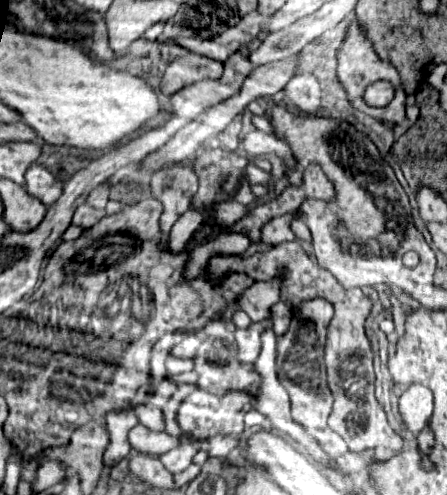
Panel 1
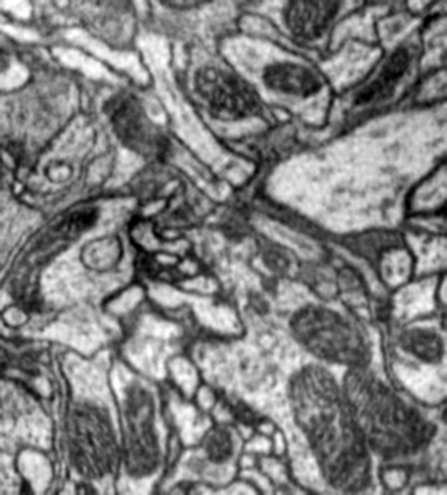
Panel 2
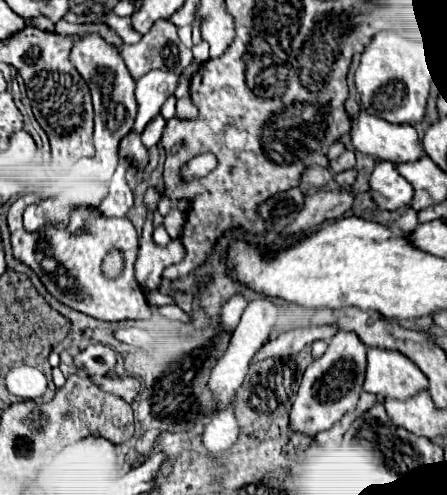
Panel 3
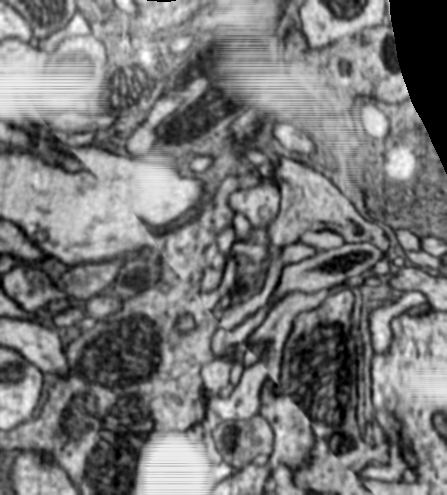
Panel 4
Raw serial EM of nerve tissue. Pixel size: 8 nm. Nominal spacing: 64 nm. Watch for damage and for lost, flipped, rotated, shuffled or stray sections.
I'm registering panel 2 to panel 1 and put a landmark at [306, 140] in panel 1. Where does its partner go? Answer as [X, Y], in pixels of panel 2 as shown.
[125, 210]

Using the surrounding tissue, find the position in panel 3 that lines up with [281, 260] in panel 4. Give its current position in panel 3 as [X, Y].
[117, 203]

